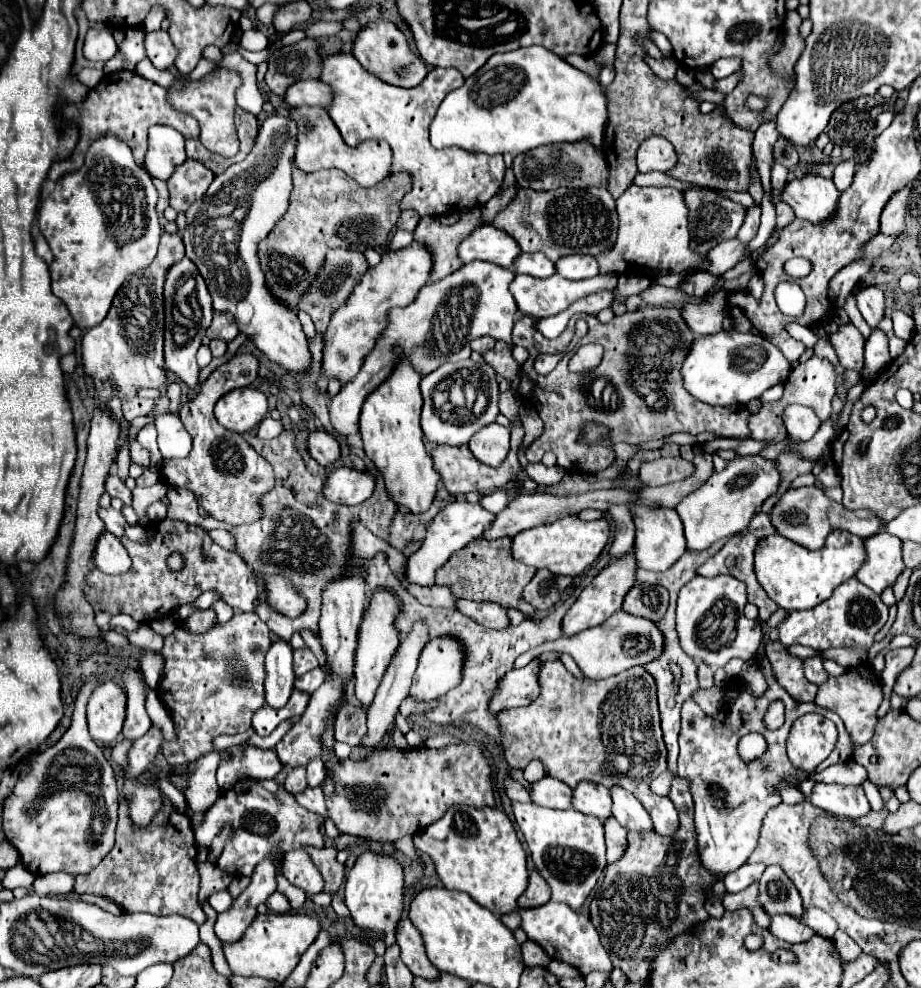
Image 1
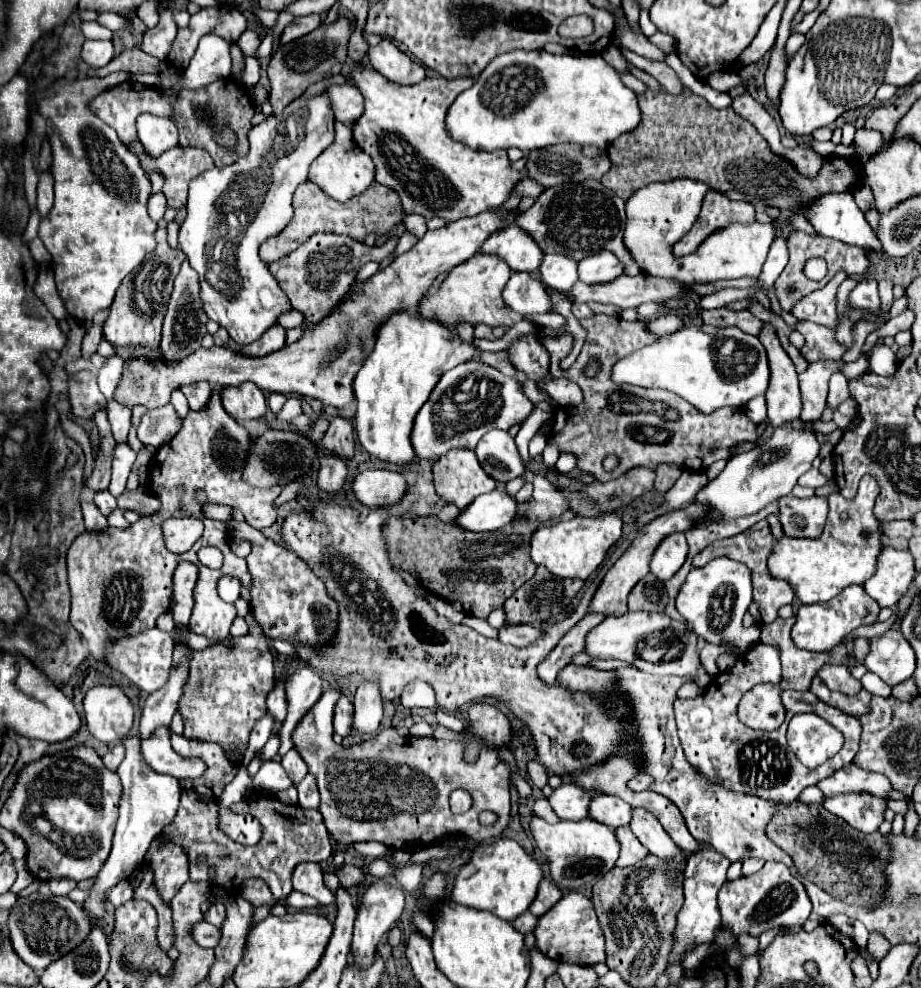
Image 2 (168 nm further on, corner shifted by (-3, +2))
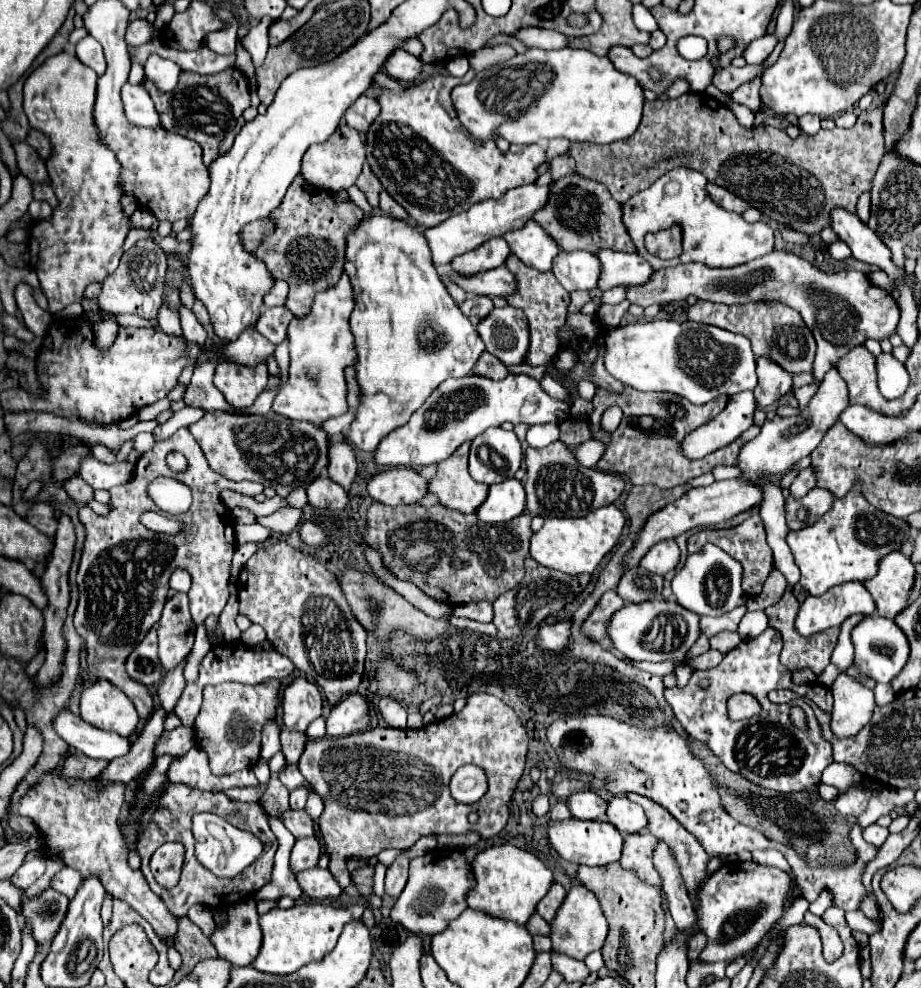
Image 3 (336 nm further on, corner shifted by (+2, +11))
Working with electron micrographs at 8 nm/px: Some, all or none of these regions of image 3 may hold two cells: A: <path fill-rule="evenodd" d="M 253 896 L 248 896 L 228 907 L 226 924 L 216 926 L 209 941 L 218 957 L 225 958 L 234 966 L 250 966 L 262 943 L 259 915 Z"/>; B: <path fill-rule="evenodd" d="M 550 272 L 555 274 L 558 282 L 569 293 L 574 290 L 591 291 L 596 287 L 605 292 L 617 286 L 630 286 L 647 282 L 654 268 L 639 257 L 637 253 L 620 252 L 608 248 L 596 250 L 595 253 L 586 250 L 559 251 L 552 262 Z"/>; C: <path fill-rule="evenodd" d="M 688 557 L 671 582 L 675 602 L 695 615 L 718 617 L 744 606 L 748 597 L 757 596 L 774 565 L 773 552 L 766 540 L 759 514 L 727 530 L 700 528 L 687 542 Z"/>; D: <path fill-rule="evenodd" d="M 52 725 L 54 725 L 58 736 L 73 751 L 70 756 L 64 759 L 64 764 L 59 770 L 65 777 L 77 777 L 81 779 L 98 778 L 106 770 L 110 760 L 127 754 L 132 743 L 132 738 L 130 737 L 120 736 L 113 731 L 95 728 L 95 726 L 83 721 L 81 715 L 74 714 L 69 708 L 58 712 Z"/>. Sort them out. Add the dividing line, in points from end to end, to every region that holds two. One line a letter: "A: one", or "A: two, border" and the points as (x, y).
A: one
B: two, border (594, 253), (595, 259), (599, 264), (598, 286)
C: two, border (688, 554), (694, 553), (707, 542), (721, 547), (742, 566), (741, 586), (747, 597)
D: two, border (73, 752), (81, 752), (87, 756), (102, 758), (108, 761)

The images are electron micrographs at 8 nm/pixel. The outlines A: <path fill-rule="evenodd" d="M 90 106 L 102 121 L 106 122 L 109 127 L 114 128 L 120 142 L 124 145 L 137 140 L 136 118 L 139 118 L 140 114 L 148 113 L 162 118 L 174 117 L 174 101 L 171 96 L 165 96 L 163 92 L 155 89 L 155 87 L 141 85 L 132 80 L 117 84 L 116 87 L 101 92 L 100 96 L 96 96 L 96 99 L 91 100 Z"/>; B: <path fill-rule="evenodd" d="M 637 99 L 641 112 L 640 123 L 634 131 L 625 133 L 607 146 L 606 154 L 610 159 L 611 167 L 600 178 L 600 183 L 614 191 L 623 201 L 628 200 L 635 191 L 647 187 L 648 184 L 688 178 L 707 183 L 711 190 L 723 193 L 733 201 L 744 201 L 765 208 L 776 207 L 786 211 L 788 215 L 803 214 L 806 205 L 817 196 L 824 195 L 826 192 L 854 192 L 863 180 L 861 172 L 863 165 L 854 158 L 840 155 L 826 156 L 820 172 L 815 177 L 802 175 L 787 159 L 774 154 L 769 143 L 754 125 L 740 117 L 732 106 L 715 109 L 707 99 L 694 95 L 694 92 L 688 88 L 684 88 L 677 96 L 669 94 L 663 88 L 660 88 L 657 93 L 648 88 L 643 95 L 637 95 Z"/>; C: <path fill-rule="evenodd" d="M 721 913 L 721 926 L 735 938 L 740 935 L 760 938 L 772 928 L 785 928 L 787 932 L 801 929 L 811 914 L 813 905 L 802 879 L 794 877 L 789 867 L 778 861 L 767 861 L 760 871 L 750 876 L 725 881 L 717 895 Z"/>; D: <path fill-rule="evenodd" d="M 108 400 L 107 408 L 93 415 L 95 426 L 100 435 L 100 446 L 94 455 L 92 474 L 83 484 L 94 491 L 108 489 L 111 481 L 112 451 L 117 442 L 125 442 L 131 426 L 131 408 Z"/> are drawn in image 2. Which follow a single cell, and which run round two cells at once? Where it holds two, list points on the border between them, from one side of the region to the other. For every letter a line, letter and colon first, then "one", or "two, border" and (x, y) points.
A: one
B: one
C: one
D: two, border (107, 408), (106, 418), (109, 423), (109, 429), (113, 438), (117, 441)

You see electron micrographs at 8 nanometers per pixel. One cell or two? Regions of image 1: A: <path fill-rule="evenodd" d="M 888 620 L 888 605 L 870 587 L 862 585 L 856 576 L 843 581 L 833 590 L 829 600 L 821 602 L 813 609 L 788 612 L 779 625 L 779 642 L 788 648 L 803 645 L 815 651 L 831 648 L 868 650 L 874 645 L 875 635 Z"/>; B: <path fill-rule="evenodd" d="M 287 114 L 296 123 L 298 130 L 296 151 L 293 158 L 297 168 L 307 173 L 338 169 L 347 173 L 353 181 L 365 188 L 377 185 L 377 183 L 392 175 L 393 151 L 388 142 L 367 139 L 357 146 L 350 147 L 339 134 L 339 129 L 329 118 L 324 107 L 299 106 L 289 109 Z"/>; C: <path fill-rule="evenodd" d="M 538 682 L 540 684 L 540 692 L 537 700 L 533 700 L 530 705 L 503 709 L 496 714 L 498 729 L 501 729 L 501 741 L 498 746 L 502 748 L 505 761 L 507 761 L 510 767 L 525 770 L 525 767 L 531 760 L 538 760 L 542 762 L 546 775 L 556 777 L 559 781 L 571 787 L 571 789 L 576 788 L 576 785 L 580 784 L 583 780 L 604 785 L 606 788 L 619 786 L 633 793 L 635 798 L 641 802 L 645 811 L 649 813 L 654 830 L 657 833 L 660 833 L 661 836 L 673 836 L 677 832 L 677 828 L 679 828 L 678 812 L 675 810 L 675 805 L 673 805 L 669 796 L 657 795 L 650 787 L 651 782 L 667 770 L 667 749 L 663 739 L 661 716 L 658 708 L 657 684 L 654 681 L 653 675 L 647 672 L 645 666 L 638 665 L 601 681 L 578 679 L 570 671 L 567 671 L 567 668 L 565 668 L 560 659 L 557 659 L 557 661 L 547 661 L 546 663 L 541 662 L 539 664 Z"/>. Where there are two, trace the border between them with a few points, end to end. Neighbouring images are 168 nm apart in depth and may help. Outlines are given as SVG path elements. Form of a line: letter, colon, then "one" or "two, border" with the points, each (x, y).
A: one
B: one
C: one

